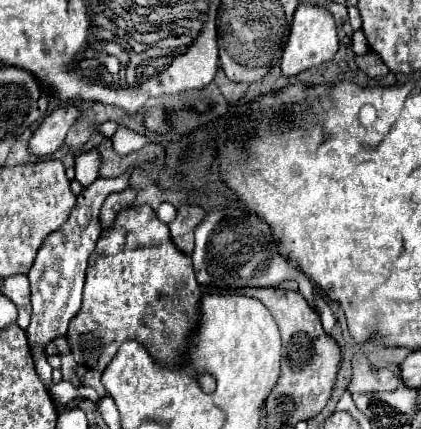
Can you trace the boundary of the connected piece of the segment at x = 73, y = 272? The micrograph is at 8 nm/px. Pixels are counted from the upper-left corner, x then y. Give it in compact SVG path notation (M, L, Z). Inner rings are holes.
M121 173L115 179L103 179L97 177L89 187L83 189L83 193L77 197L77 205L69 217L69 221L55 233L51 233L37 257L35 263L29 271L29 281L31 281L31 305L33 305L33 317L31 317L31 325L27 327L27 341L29 341L29 349L31 349L31 357L35 363L35 371L41 379L41 383L45 385L45 389L51 387L51 367L47 363L47 353L45 353L45 345L49 341L53 341L57 335L65 335L69 321L73 319L73 315L77 315L79 307L81 307L81 291L83 291L83 283L85 283L85 269L87 269L87 259L95 249L95 243L99 239L99 209L103 199L113 193L113 191L123 191L129 183L129 173Z

